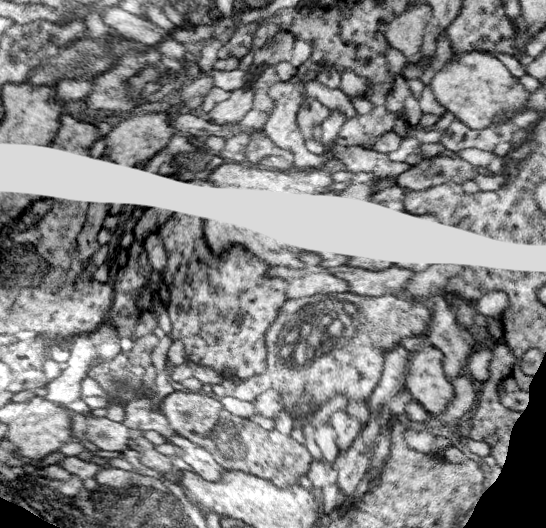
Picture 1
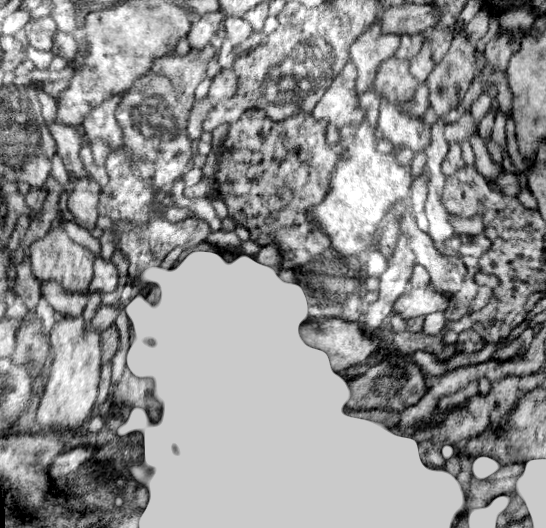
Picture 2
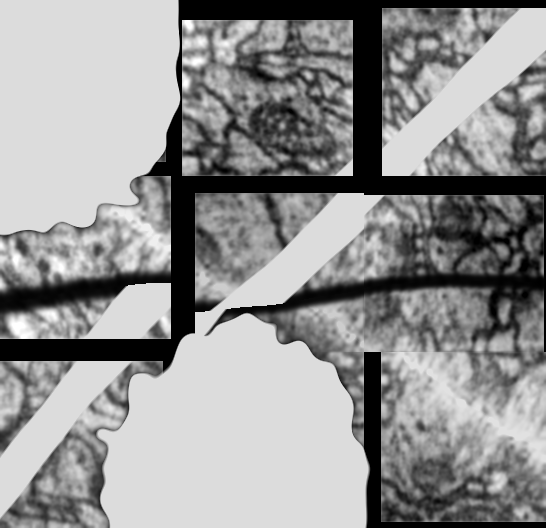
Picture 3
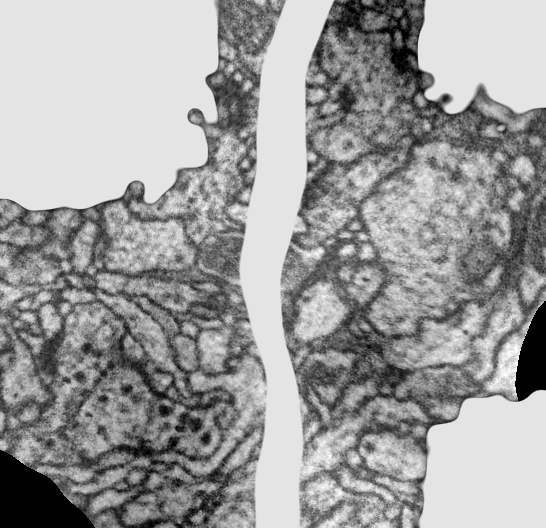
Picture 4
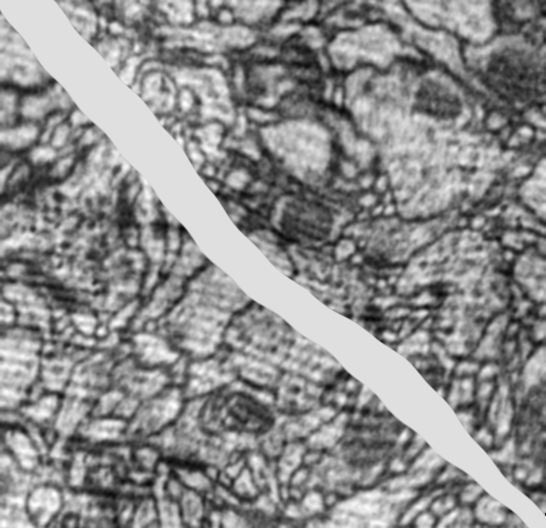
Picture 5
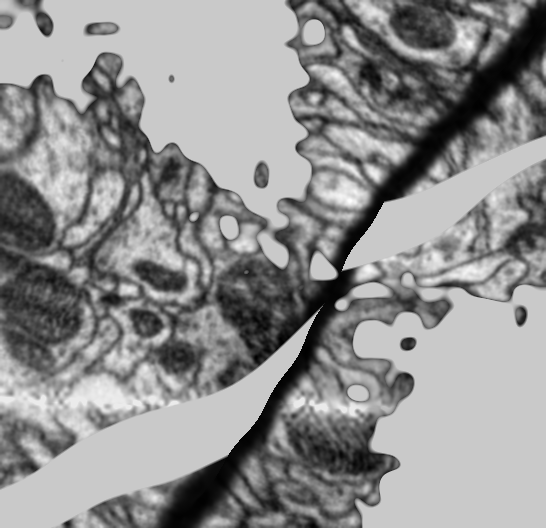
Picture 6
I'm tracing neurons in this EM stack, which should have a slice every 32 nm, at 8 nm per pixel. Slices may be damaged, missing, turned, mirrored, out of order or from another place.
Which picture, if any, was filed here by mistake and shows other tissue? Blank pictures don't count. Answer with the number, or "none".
6

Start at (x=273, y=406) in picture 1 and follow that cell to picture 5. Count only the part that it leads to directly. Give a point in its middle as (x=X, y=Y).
(x=292, y=458)

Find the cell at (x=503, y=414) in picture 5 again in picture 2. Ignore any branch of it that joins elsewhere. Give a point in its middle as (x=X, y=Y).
(x=66, y=137)

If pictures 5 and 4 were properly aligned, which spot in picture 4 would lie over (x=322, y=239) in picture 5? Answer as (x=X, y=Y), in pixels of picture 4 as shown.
(x=230, y=236)

